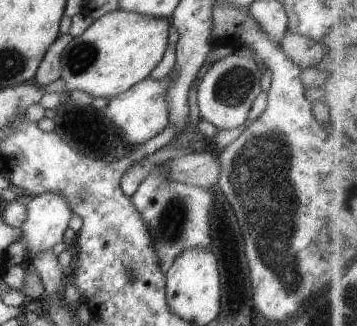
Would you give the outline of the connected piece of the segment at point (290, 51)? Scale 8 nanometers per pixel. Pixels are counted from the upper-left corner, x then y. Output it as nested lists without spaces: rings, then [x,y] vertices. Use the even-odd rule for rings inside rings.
[[[286,31],[281,39],[281,50],[293,64],[299,66],[300,70],[309,66],[320,66],[327,54],[321,44],[289,31]]]

